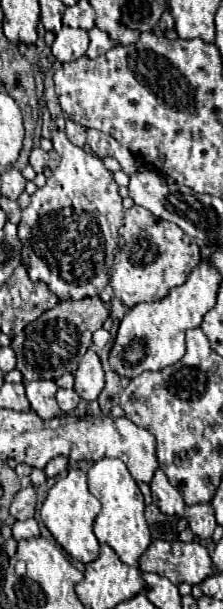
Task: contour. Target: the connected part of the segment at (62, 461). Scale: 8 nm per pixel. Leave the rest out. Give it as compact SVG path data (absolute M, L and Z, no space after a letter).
M57 456L57 458L49 460L49 464L45 466L45 474L47 474L47 478L55 478L61 472L65 472L67 466L69 466L69 458L67 456Z

